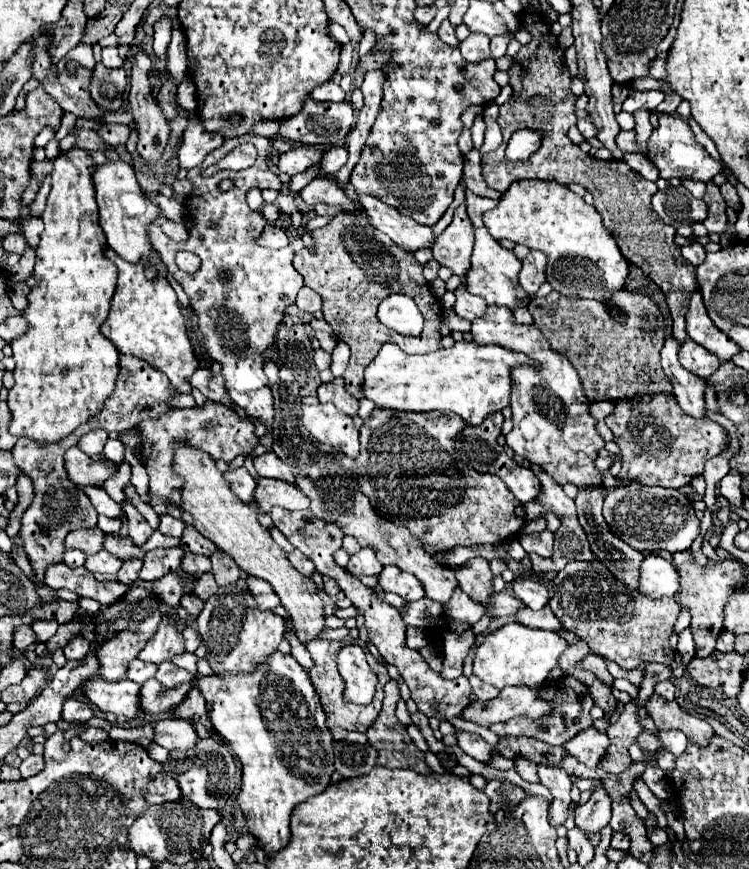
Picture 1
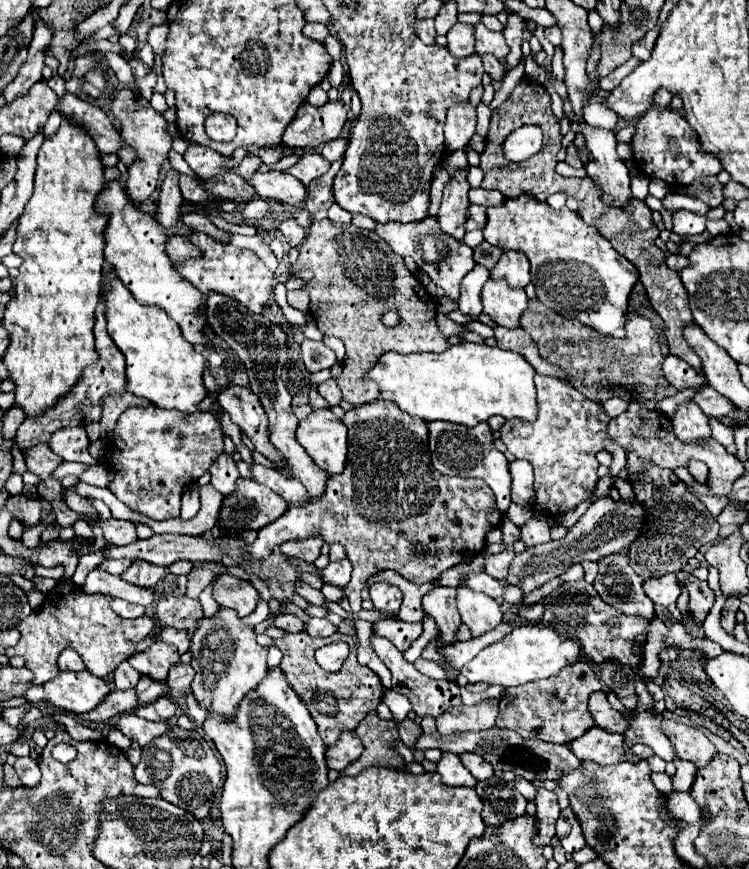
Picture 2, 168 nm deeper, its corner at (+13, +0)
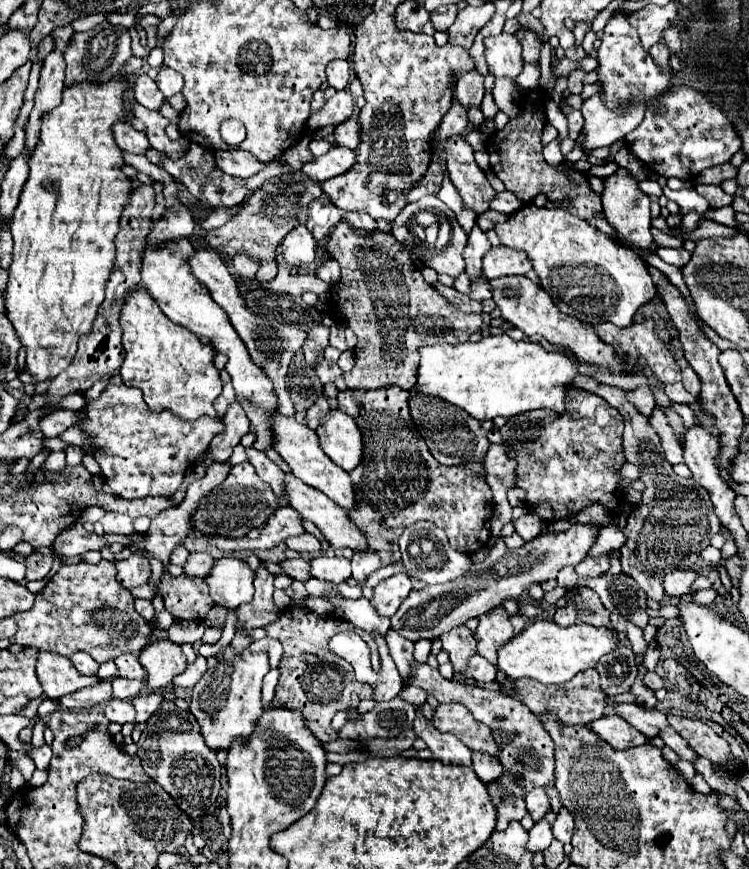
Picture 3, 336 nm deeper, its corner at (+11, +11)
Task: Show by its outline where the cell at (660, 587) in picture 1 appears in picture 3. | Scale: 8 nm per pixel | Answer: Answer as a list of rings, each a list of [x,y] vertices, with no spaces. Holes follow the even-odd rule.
[[[676,569],[666,575],[664,579],[664,591],[668,597],[684,597],[690,595],[692,581],[696,579],[696,573],[692,569]]]

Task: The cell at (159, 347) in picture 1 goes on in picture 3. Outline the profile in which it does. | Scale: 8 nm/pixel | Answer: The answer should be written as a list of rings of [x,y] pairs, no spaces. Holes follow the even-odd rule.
[[[136,287],[126,295],[126,303],[120,311],[122,345],[126,349],[120,375],[124,385],[138,387],[144,393],[144,401],[152,411],[170,409],[182,419],[198,419],[200,415],[216,417],[212,401],[220,395],[222,383],[218,369],[214,367],[214,349],[202,343],[188,329],[172,323],[154,305],[146,289]]]

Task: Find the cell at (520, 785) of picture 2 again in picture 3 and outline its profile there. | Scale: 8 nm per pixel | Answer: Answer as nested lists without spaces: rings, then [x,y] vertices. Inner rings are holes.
[[[534,787],[534,791],[528,791],[528,793],[526,793],[526,803],[528,803],[528,813],[532,815],[534,821],[542,819],[544,813],[550,809],[548,797],[546,797],[546,793],[542,791],[542,787]]]

